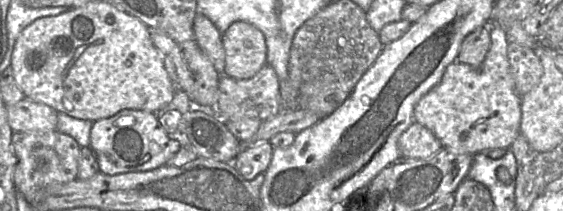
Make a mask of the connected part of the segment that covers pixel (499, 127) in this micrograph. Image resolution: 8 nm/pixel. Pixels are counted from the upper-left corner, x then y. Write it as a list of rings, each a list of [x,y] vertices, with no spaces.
[[[488,23],[491,47],[479,67],[455,61],[447,66],[441,81],[415,105],[414,122],[428,128],[447,149],[476,155],[492,149],[508,149],[520,134],[521,100],[507,56],[509,41],[499,23]]]

